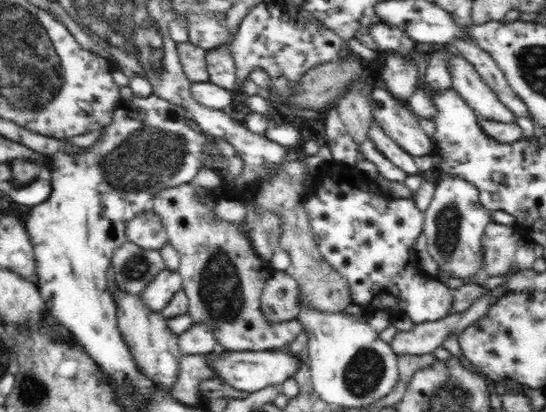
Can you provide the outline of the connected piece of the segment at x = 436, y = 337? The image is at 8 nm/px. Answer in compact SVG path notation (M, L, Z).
M490 291L479 298L468 310L461 313L451 313L449 316L435 322L425 321L414 324L410 330L398 330L390 347L397 356L401 354L431 354L436 348L442 346L451 334L458 335L467 326L476 323L489 312L495 304Z

